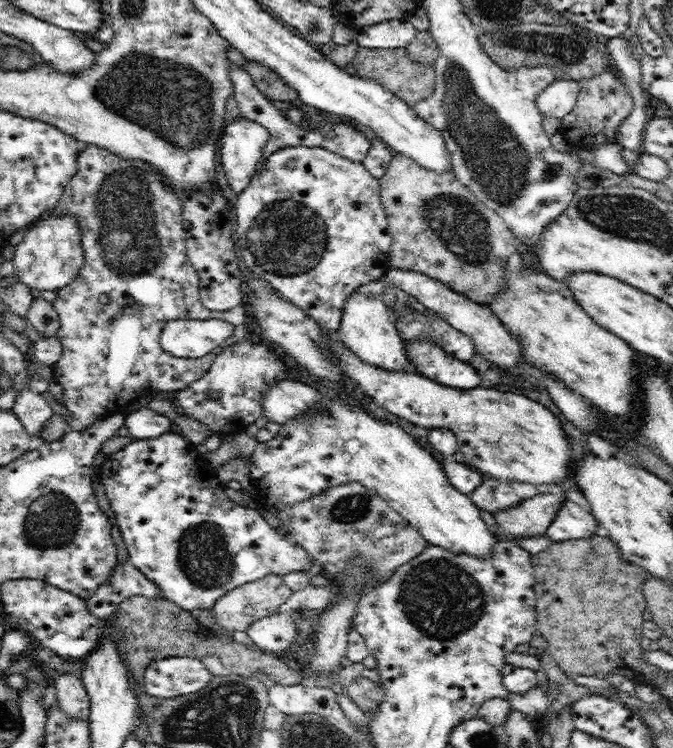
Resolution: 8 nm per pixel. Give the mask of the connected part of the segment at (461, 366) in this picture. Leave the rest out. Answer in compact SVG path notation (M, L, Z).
M403 338L403 342L405 342L405 350L406 350L408 359L409 359L410 361L412 361L412 363L414 363L414 368L417 370L417 373L418 373L418 374L422 374L424 377L428 377L429 379L435 380L436 382L442 383L443 385L452 386L452 387L454 387L454 388L459 388L460 390L470 390L470 389L476 388L476 386L480 386L480 383L481 383L481 381L482 381L482 380L481 380L481 374L479 374L479 373L476 371L476 369L474 369L474 367L472 367L472 366L470 365L469 362L460 361L460 360L458 360L458 358L455 358L455 357L452 356L452 355L448 355L448 354L446 353L446 351L444 351L444 350L442 349L442 347L440 347L440 346L438 346L438 345L434 345L434 343L430 343L430 341L411 341L411 342L406 342L406 341L404 341L404 338Z

